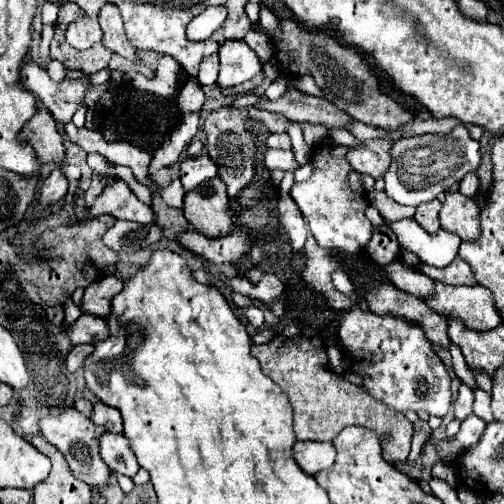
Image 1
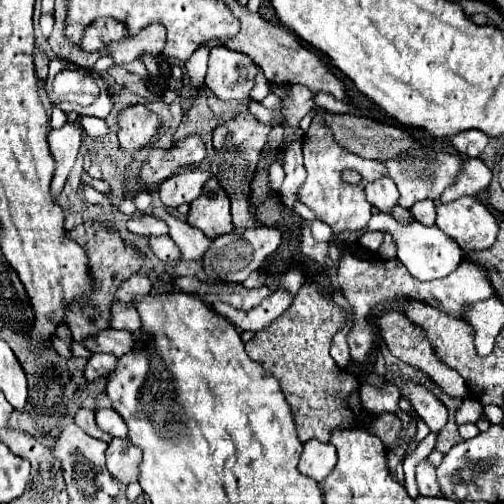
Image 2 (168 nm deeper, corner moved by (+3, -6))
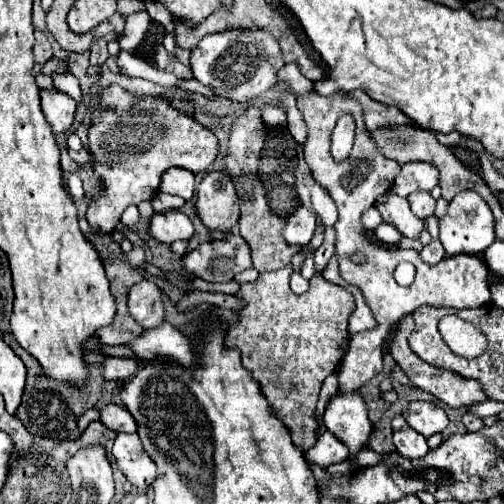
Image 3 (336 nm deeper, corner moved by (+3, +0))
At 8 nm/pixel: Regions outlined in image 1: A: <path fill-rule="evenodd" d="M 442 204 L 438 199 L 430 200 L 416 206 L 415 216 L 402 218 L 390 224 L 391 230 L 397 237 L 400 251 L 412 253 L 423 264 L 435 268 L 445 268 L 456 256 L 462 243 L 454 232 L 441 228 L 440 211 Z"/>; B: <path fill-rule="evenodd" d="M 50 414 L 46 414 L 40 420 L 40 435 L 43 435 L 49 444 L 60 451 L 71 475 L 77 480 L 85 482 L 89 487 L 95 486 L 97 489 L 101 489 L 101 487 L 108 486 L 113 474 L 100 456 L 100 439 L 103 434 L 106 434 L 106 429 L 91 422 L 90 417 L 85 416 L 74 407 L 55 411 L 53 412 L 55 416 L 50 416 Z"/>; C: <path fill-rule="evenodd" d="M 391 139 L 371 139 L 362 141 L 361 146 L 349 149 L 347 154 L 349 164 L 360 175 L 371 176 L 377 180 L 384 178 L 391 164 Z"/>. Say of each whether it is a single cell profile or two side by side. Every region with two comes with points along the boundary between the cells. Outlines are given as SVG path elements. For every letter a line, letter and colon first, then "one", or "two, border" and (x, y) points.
A: two, border (414, 217), (430, 233), (440, 229)
B: one
C: one

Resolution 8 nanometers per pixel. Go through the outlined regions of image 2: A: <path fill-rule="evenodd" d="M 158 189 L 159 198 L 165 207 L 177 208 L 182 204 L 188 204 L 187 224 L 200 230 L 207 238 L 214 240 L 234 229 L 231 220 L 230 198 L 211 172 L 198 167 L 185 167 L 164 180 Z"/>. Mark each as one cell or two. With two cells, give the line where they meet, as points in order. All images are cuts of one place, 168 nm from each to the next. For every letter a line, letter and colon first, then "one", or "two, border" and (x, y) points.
A: two, border (212, 176), (203, 185), (199, 194), (188, 204)

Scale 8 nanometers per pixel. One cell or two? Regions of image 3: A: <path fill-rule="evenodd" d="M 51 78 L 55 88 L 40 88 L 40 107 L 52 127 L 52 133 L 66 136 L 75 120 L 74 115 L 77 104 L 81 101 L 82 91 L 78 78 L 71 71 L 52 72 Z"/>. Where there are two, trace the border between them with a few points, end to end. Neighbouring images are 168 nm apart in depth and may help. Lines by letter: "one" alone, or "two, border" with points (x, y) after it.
A: two, border (55, 88), (57, 87), (65, 91), (77, 103)

